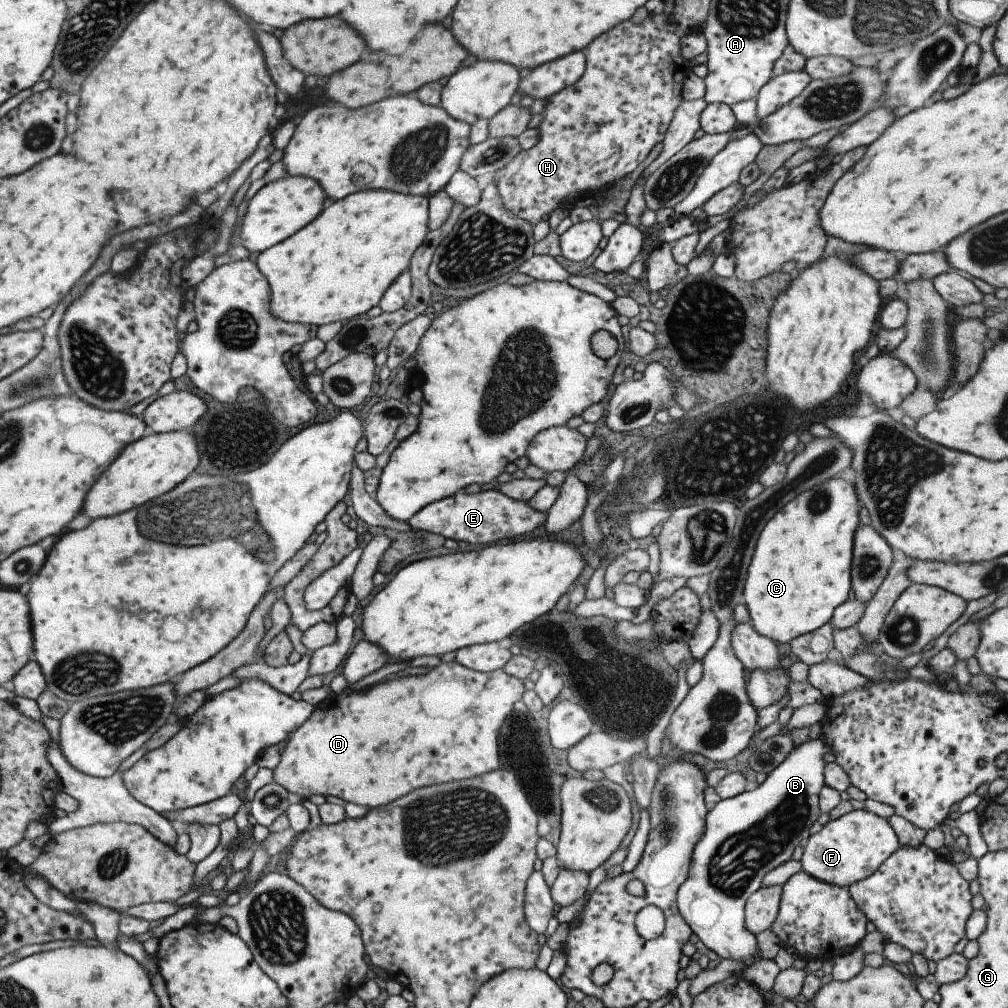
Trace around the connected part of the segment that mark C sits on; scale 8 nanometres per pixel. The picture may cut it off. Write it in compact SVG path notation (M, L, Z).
M833 477L787 501L763 525L743 583L743 602L753 630L775 642L789 642L829 623L833 610L849 596L853 534L859 526L857 494L851 483Z

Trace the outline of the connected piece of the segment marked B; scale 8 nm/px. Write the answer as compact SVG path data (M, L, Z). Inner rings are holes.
M815 738L795 746L787 758L766 774L765 779L754 790L743 791L733 798L720 799L708 807L705 828L699 842L691 853L685 880L676 892L676 906L692 934L703 943L705 950L715 952L721 959L739 960L747 968L753 960L759 959L756 936L745 930L744 904L748 896L761 886L761 878L791 858L795 846L809 836L811 824L820 814L818 794L823 784L823 756L829 746L821 738Z

